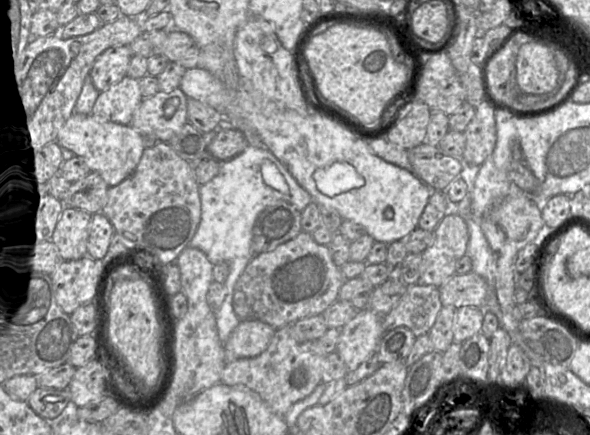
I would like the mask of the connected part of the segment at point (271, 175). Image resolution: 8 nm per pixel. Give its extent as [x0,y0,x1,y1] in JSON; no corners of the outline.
[189,146,313,343]

